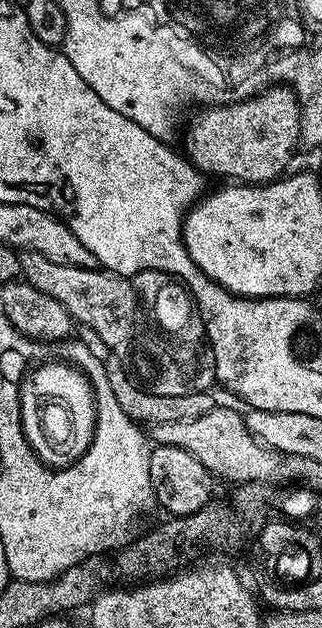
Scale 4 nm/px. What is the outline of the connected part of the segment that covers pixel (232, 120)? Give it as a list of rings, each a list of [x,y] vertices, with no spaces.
[[[276,84],[257,93],[242,97],[239,102],[209,106],[190,120],[183,153],[202,175],[214,174],[237,184],[264,184],[278,181],[290,169],[289,161],[301,142],[301,106],[297,96],[288,85]]]

